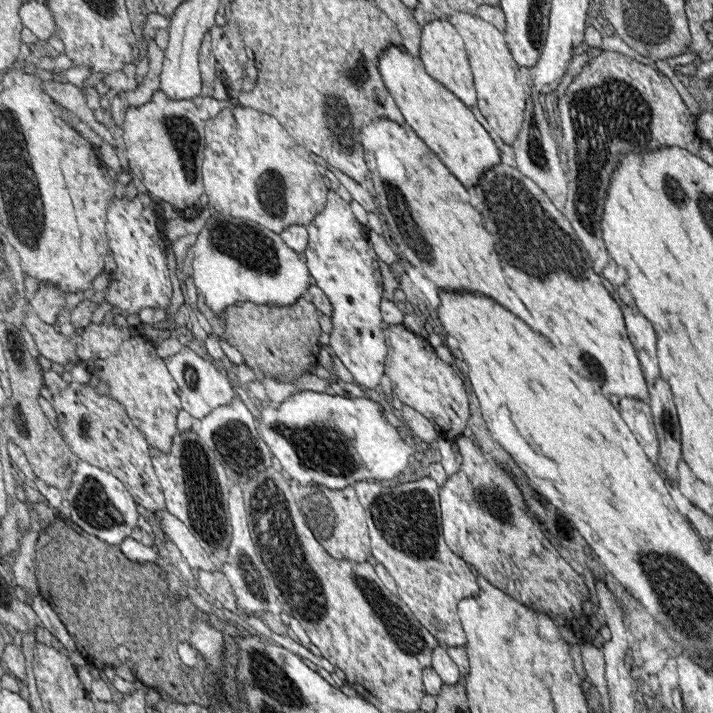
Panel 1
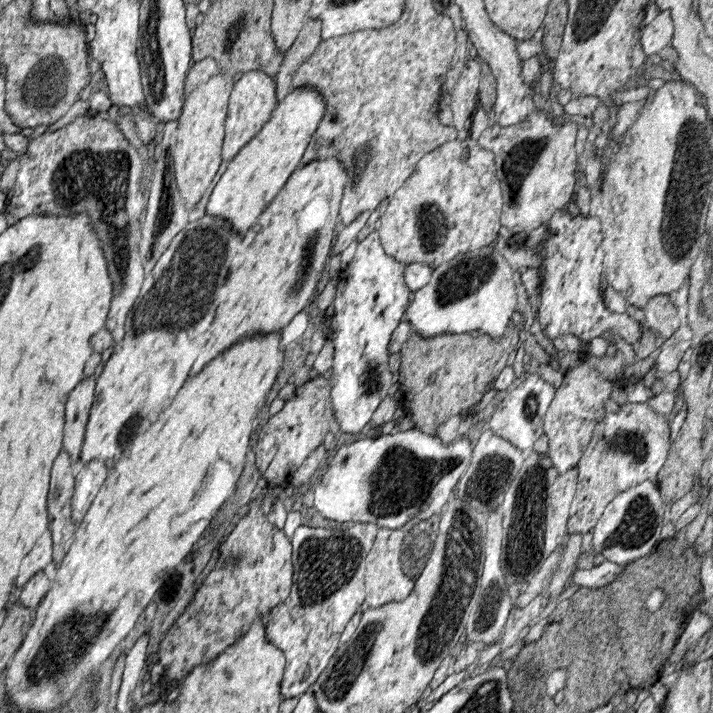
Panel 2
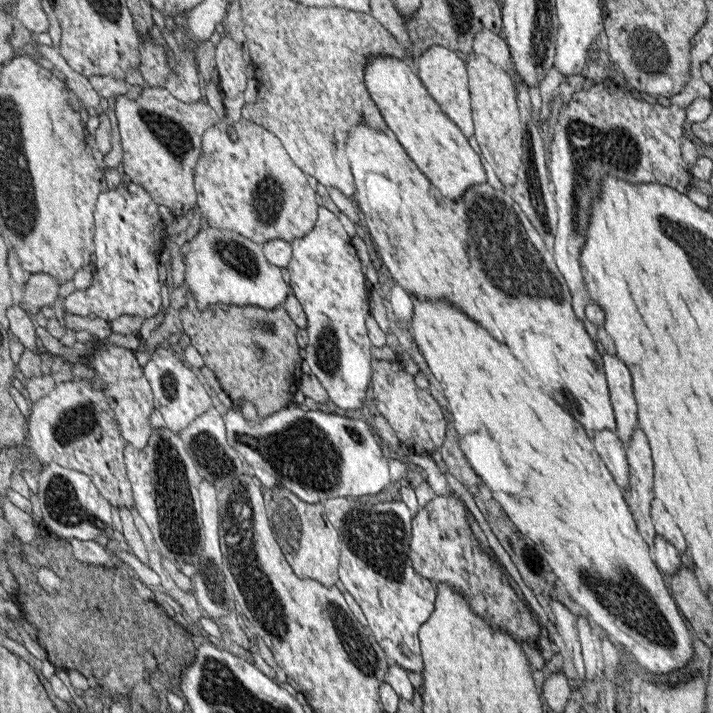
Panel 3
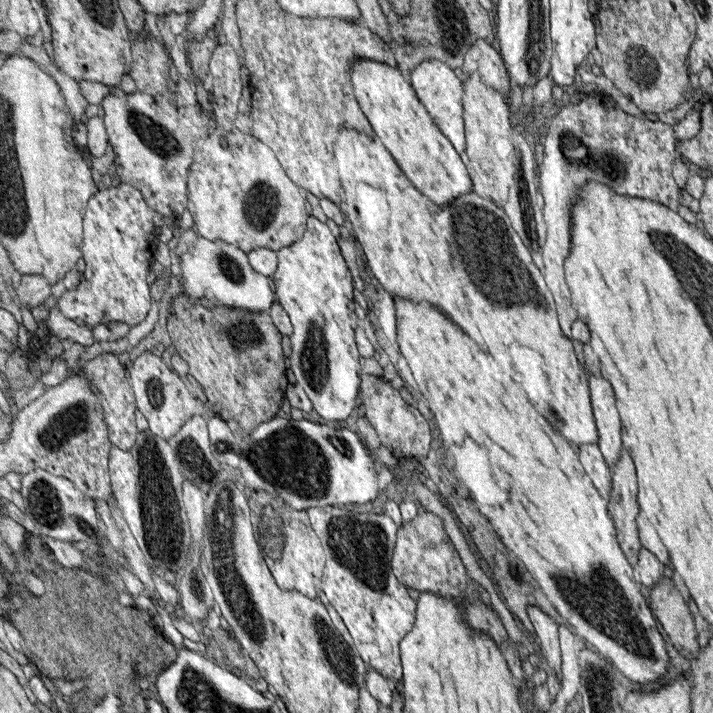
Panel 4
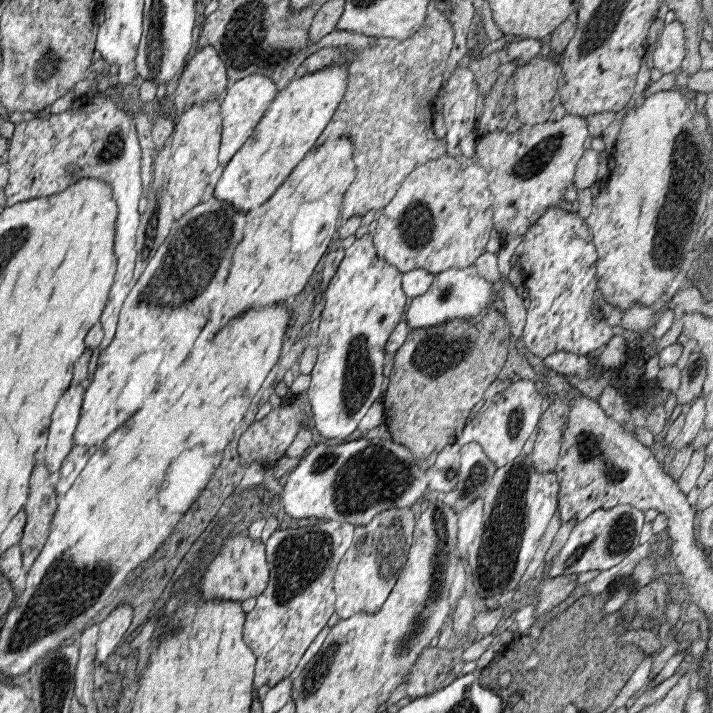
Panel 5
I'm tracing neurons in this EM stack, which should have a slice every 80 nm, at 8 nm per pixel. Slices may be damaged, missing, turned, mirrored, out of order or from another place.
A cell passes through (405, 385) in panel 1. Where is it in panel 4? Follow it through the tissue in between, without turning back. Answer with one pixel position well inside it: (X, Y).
(405, 432)

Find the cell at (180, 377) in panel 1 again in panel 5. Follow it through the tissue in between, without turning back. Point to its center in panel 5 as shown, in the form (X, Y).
(500, 431)

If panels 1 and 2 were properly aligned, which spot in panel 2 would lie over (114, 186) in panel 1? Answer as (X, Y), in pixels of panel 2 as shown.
(594, 205)

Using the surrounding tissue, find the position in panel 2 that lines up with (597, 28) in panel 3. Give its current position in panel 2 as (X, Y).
(91, 61)

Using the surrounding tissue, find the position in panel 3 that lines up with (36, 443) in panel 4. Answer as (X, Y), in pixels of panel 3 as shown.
(55, 442)

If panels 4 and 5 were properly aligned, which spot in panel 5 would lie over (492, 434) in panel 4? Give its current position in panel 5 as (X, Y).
(180, 438)

